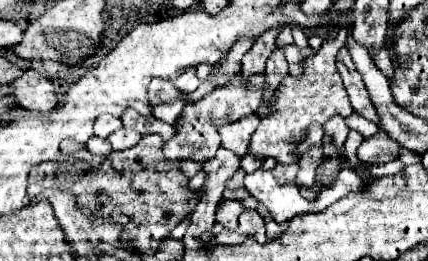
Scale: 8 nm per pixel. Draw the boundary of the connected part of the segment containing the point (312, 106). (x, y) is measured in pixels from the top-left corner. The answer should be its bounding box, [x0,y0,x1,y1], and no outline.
[249,25,353,164]

